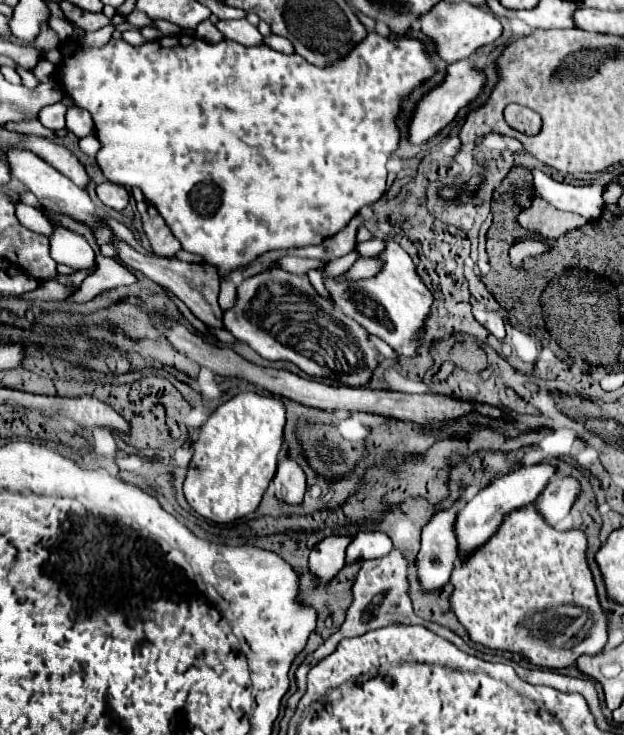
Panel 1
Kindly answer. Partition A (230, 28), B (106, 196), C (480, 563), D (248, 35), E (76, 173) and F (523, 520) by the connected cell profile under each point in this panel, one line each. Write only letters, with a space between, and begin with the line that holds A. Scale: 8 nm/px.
A D
B
C F
E

